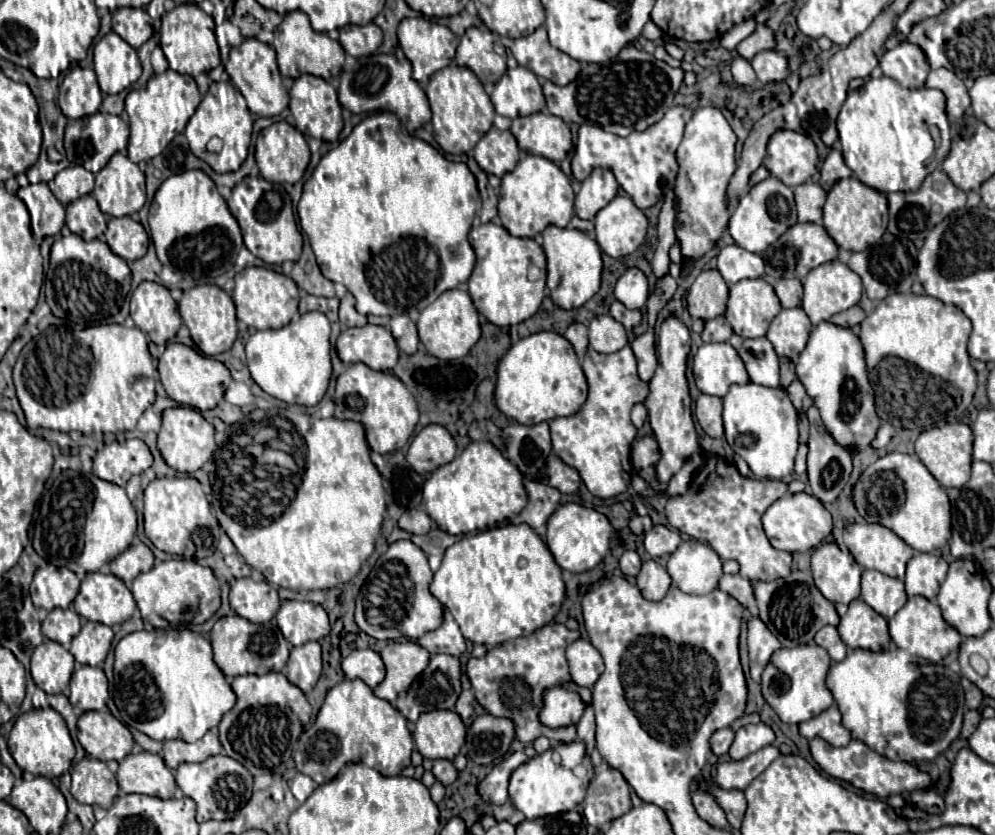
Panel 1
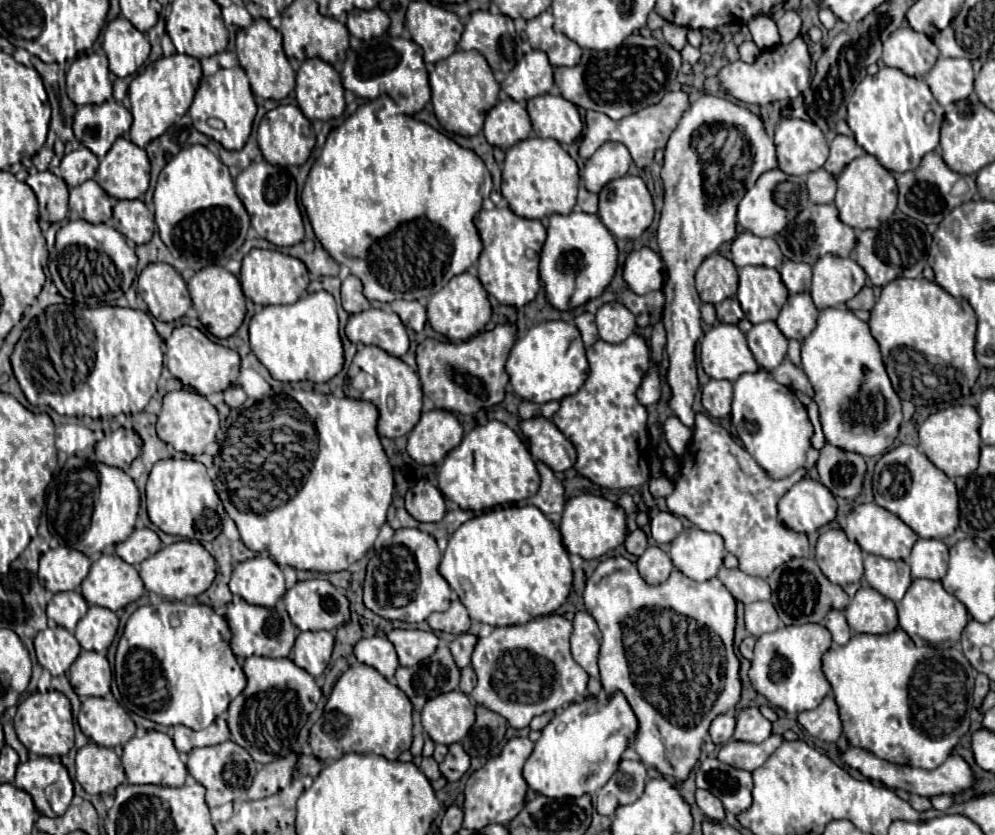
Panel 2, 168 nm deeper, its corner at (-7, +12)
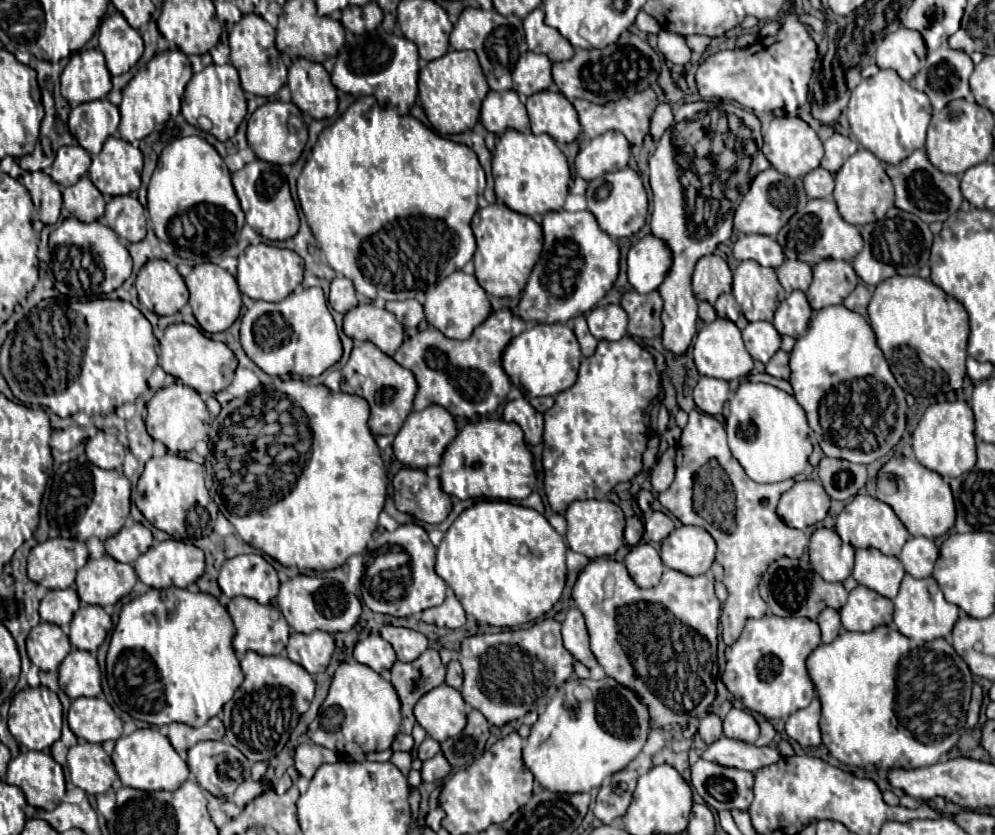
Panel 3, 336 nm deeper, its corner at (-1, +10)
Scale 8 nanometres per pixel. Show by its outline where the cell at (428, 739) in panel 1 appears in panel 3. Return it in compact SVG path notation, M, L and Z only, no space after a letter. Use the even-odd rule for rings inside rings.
M444 683L420 697L414 707L414 717L432 739L442 743L466 727L466 711L460 691Z

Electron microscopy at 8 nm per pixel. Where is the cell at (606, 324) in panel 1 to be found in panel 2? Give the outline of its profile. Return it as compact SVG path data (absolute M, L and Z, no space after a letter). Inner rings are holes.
M618 301L606 303L596 313L600 339L608 343L622 343L636 329L636 317Z

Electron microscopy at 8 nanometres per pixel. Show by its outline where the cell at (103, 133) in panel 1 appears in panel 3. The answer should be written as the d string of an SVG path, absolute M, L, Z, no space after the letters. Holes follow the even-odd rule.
M96 99L72 109L68 127L76 141L90 153L98 155L104 141L118 131L120 113L108 99Z

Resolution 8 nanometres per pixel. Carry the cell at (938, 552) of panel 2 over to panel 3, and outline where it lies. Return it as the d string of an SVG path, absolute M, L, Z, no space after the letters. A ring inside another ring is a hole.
M912 537L902 547L902 553L898 559L912 577L922 579L922 577L930 577L932 567L936 563L936 555L938 555L938 549L932 539Z

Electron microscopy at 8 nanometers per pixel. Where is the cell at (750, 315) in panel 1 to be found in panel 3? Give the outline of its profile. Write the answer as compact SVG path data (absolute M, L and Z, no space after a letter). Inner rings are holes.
M740 261L734 271L732 293L748 321L772 321L776 307L786 299L776 271L756 261Z

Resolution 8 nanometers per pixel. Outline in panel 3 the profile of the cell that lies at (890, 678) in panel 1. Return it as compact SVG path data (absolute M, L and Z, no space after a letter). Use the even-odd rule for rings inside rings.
M890 625L874 627L868 633L842 629L832 643L822 643L808 655L806 669L822 703L822 743L840 763L860 767L864 771L920 769L938 763L942 755L956 745L960 737L960 707L964 731L974 677L966 661L946 639L918 643L900 635L900 631Z

